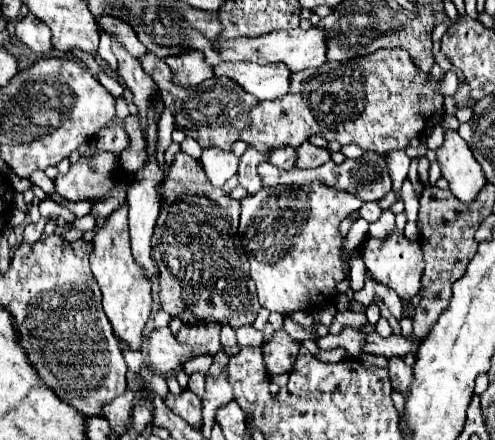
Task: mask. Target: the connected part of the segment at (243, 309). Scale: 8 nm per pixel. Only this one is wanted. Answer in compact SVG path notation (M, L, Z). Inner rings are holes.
M178 152L162 182L162 202L164 204L152 236L152 256L160 270L160 308L172 318L180 316L180 320L188 326L200 322L216 322L220 326L228 324L232 328L252 324L256 320L260 304L256 298L256 286L248 274L248 258L238 236L240 200L234 200L222 188L212 186L196 158ZM172 186L184 186L184 194L172 196Z

